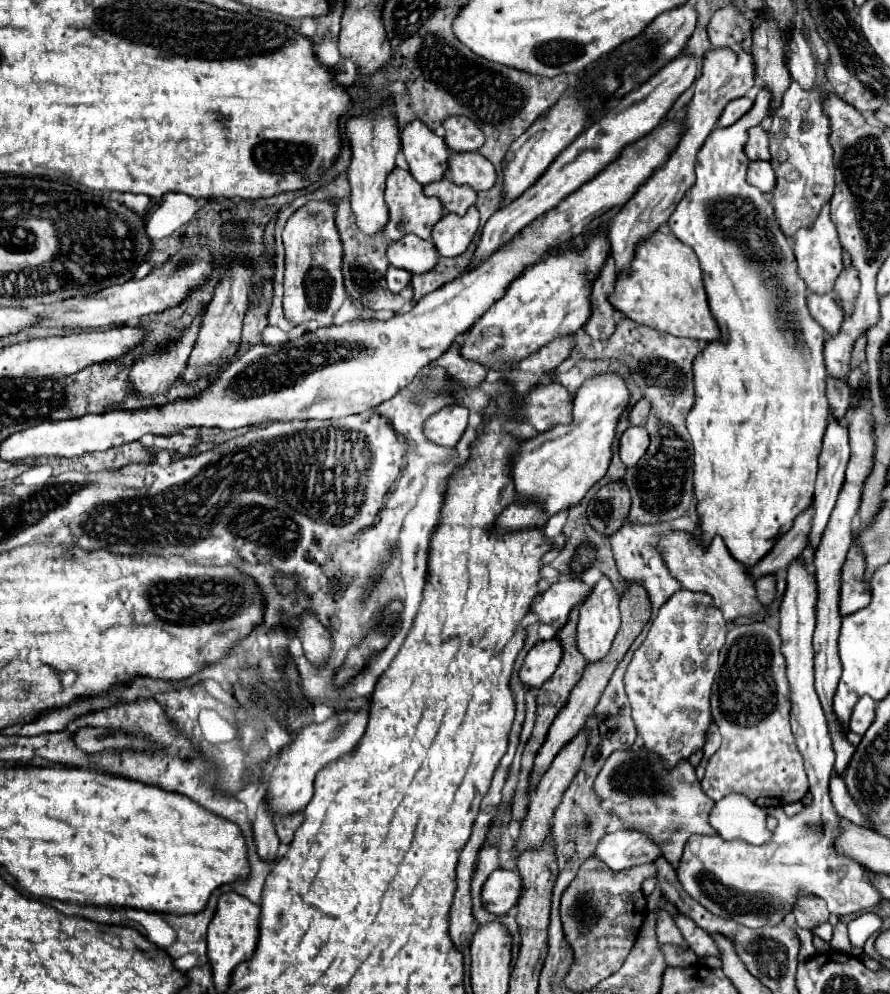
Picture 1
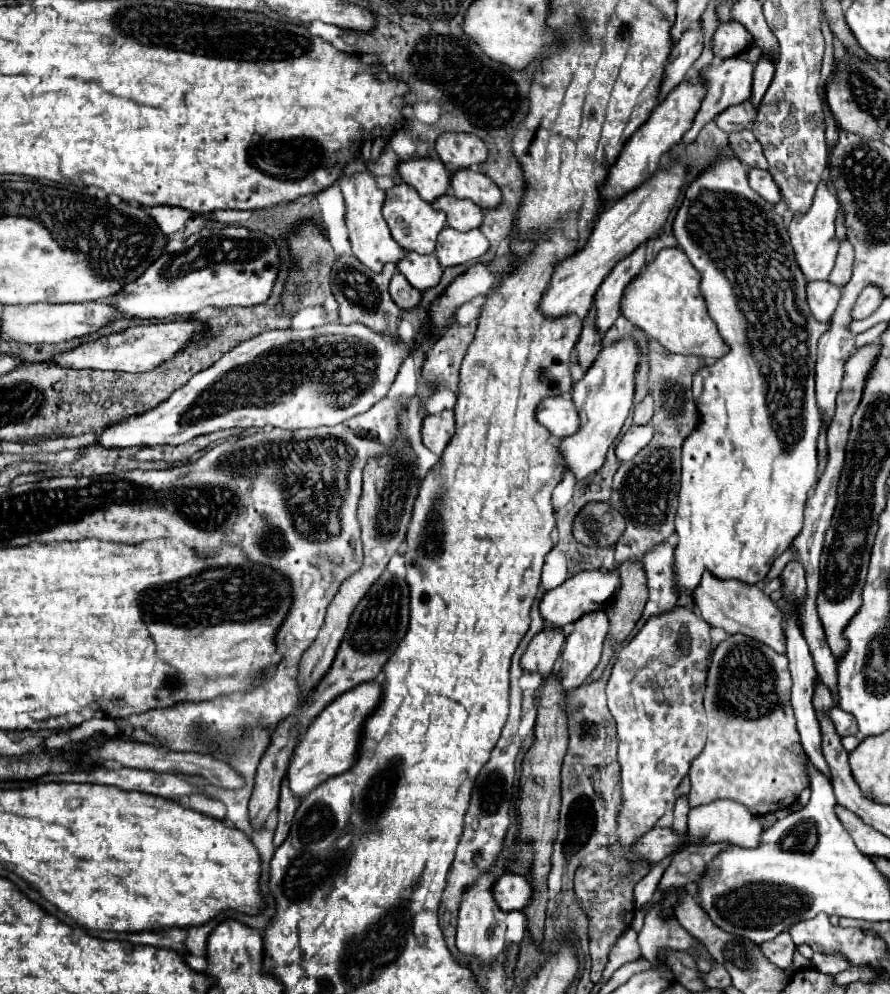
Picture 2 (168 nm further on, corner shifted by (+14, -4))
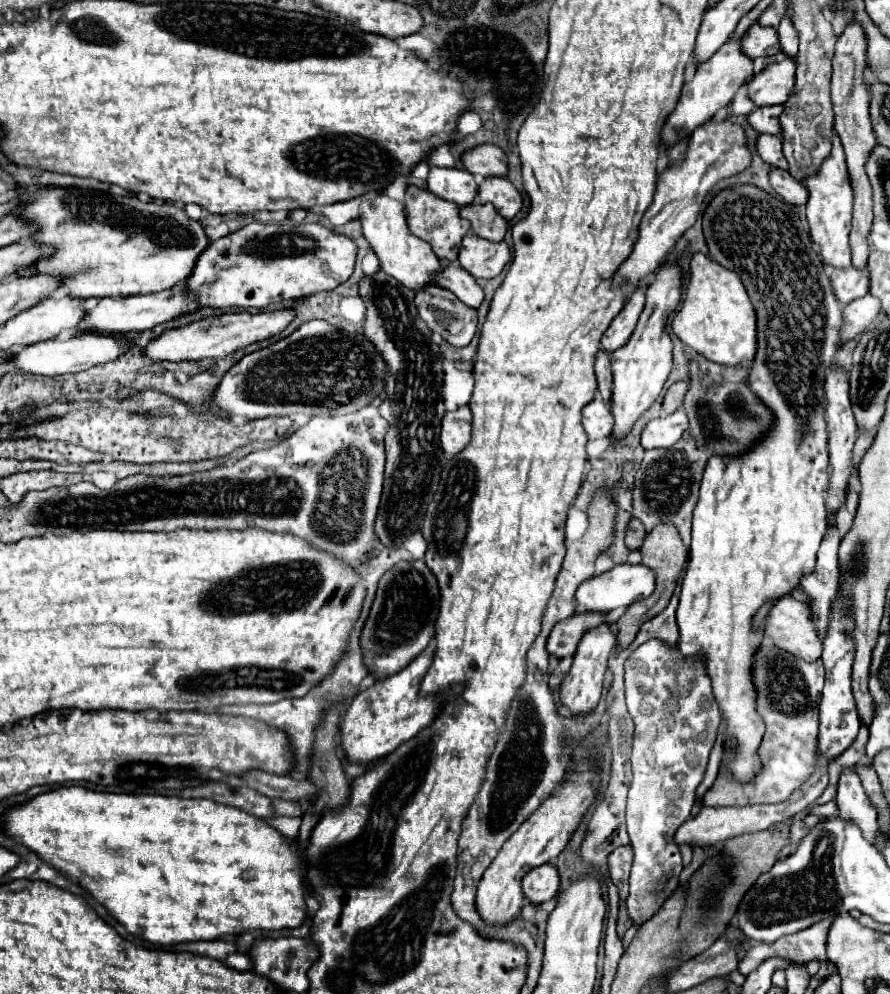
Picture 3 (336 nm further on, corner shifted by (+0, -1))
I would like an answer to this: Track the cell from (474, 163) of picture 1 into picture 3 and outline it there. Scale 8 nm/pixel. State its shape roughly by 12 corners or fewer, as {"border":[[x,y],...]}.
{"border":[[484,177],[478,203],[492,203],[504,219],[522,209],[506,177]]}

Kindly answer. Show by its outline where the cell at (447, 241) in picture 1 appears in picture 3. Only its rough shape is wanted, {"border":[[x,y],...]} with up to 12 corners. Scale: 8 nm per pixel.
{"border":[[468,233],[458,261],[472,277],[492,279],[510,261],[506,241]]}

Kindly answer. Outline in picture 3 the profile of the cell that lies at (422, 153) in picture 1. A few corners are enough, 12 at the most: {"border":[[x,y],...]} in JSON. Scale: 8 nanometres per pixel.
{"border":[[432,165],[428,189],[464,207],[478,185],[474,175],[456,167]]}

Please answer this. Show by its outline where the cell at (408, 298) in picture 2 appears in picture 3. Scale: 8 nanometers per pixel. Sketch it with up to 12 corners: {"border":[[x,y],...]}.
{"border":[[442,287],[416,293],[430,331],[454,347],[476,333],[476,309]]}

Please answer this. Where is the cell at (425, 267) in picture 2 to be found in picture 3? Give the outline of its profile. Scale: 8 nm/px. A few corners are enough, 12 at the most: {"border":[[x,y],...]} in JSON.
{"border":[[454,263],[432,275],[432,283],[478,309],[484,291]]}

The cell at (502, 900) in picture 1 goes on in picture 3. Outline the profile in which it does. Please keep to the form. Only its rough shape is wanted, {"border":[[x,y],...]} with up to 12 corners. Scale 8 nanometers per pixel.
{"border":[[552,863],[522,877],[522,893],[530,903],[556,897],[558,879]]}

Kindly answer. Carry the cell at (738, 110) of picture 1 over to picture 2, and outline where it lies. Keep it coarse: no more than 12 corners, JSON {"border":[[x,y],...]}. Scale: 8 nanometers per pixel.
{"border":[[752,102],[726,108],[716,124],[724,132],[748,128],[756,118]]}

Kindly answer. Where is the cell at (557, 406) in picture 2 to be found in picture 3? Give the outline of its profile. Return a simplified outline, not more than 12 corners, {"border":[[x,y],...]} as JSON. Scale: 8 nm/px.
{"border":[[598,399],[582,409],[588,439],[608,437],[612,413]]}

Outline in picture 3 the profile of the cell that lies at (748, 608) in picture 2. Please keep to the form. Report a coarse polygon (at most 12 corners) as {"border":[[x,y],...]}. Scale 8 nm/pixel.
{"border":[[792,597],[770,607],[762,631],[804,661],[822,655],[808,607]]}

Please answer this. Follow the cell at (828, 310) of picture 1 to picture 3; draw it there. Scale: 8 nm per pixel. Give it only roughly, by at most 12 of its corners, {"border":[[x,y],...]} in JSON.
{"border":[[834,269],[832,287],[838,303],[868,293],[868,271]]}

